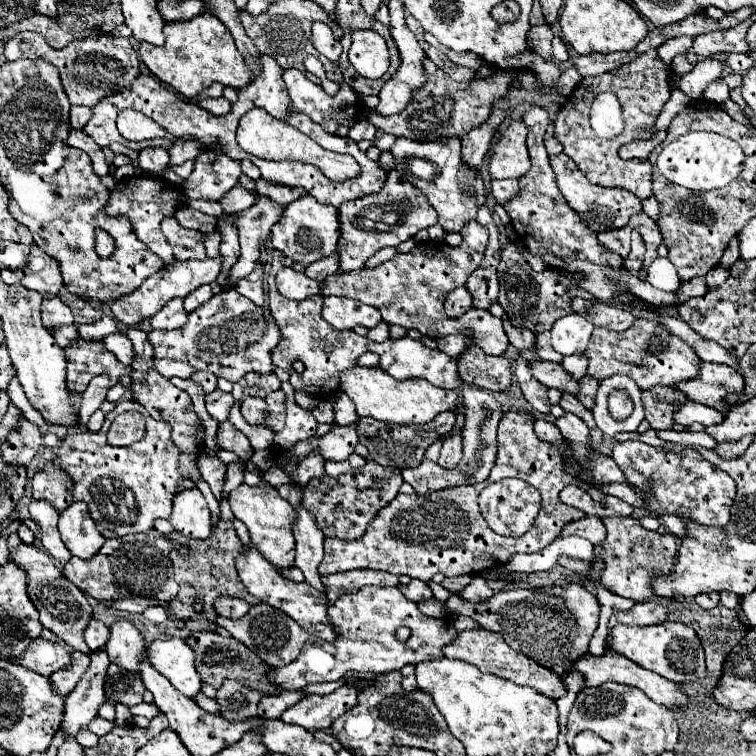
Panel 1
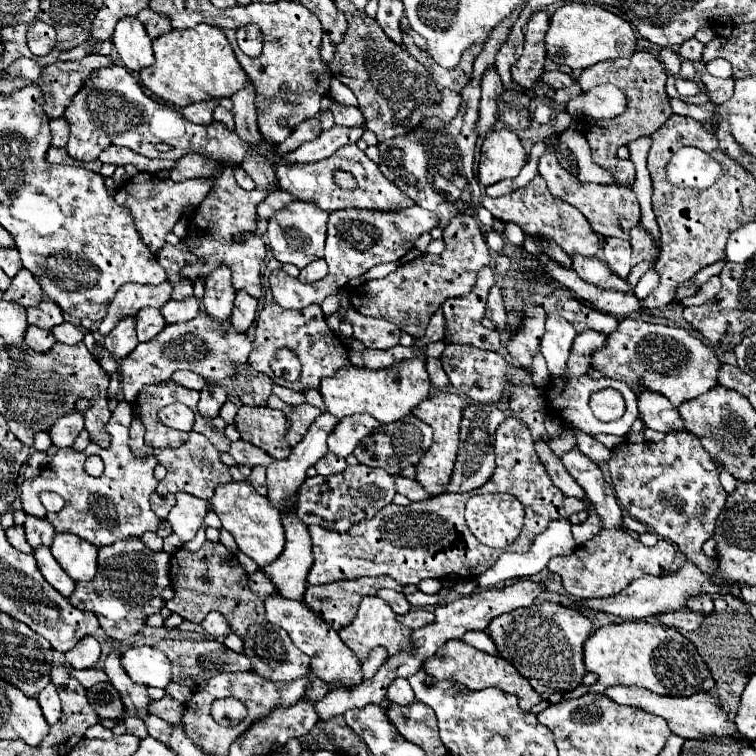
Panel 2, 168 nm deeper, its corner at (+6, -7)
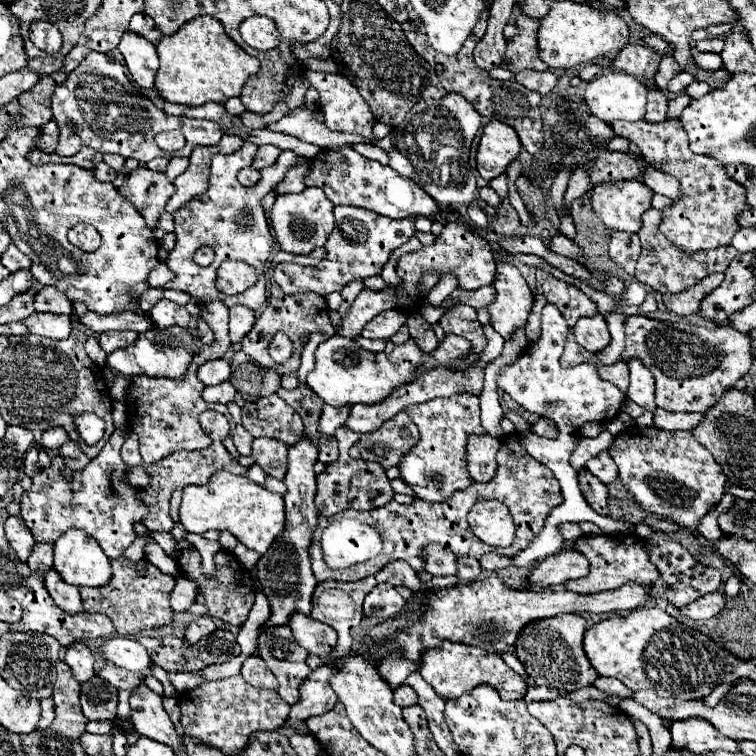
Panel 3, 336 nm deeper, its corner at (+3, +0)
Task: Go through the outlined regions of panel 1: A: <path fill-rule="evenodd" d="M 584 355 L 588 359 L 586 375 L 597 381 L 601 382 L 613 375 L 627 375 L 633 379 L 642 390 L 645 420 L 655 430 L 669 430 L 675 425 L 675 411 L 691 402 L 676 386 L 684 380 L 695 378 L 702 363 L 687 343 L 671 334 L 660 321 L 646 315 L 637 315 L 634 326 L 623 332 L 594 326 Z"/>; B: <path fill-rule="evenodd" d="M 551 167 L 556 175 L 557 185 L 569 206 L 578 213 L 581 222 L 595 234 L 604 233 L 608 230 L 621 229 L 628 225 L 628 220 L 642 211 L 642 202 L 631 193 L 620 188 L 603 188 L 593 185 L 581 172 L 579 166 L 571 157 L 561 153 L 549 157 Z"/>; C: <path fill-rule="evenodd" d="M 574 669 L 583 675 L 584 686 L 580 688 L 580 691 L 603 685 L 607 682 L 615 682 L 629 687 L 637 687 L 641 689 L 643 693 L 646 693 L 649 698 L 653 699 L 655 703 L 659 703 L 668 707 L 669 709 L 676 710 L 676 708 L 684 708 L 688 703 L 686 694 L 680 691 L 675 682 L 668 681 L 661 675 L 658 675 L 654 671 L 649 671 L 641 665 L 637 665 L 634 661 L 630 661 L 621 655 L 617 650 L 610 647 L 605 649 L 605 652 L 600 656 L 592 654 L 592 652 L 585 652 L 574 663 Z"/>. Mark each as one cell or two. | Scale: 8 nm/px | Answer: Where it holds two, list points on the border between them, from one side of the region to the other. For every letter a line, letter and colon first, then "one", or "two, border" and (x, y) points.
A: two, border (675, 387), (655, 384), (642, 390)
B: one
C: one

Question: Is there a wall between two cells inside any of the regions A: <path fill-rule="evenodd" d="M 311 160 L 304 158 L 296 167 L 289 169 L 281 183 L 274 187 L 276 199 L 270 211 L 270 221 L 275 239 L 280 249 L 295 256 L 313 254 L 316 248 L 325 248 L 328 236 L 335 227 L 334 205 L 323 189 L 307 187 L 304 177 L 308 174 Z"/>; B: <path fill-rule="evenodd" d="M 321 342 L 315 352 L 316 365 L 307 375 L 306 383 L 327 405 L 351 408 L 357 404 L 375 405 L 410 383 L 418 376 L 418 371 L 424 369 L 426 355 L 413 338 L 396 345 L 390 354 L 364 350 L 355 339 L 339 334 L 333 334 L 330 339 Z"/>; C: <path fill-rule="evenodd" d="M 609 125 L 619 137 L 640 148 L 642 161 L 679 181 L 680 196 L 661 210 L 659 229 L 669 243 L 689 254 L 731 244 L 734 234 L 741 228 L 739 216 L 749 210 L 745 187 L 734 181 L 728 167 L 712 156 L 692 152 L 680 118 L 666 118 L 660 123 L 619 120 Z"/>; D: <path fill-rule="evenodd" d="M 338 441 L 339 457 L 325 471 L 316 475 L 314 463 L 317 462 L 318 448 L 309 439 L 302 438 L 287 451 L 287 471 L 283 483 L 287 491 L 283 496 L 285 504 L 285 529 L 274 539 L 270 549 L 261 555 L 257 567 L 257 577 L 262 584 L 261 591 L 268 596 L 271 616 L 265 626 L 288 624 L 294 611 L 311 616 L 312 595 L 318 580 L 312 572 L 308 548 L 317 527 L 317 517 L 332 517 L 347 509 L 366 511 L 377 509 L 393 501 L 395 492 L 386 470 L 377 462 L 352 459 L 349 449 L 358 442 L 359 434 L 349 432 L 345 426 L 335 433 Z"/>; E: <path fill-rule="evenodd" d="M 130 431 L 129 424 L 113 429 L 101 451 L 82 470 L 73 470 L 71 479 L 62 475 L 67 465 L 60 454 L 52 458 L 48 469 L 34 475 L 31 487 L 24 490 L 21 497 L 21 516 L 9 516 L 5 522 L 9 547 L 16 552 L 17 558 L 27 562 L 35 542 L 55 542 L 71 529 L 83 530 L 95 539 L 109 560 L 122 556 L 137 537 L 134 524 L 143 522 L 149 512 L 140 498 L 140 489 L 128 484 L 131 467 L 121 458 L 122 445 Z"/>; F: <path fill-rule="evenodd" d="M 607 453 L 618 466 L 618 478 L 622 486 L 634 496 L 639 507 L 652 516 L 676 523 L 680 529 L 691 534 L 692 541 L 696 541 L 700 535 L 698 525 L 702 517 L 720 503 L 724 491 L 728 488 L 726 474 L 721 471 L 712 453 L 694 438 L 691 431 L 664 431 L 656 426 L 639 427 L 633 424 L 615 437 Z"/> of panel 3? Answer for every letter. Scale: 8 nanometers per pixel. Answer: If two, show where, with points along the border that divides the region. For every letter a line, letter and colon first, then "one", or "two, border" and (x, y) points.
A: two, border (306, 186), (299, 192), (278, 193), (276, 195)
B: one
C: one
D: two, border (317, 475), (315, 477), (316, 492), (313, 502), (319, 514)
E: two, border (21, 516), (28, 529), (35, 541)
F: one

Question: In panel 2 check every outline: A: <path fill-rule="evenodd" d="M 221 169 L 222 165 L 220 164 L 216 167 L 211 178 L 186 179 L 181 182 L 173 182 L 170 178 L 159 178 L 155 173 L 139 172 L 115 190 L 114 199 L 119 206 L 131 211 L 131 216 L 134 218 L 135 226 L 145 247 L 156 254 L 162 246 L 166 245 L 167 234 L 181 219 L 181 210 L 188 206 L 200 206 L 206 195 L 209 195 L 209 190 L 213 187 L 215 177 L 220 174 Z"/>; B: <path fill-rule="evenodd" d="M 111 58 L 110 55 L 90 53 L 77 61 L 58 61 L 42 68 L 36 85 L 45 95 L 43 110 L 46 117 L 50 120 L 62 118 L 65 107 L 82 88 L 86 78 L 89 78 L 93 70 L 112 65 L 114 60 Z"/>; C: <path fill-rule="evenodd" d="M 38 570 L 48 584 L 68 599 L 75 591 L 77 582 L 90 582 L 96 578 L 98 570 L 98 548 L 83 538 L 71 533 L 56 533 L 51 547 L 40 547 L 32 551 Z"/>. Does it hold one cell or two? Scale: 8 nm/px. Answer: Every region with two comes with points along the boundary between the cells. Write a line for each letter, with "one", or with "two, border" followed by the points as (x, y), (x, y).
A: one
B: one
C: two, border (50, 547), (49, 552), (52, 558), (76, 582)

